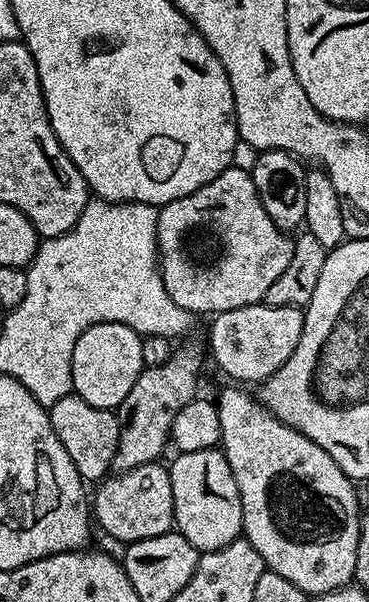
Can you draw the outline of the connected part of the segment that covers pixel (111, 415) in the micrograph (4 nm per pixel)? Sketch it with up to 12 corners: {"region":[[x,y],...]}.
{"region":[[71,392],[48,418],[78,475],[109,476],[120,438],[113,410]]}

